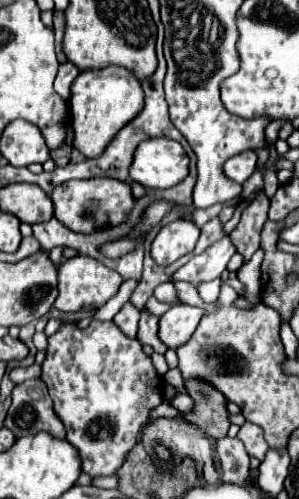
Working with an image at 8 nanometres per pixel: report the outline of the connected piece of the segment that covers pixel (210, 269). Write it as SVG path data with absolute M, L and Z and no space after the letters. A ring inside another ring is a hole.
M222 238L220 242L212 244L204 254L194 256L186 266L178 269L172 281L190 282L192 286L198 286L200 282L208 282L214 278L220 278L220 274L226 270L228 260L234 254L234 246L230 244L230 238Z

